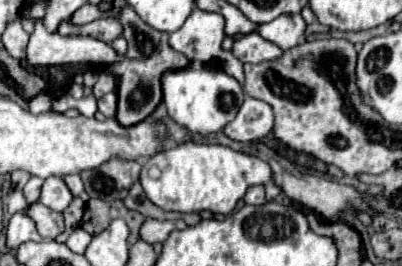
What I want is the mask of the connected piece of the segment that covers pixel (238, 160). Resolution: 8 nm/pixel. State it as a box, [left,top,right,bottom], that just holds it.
[140,142,272,214]

